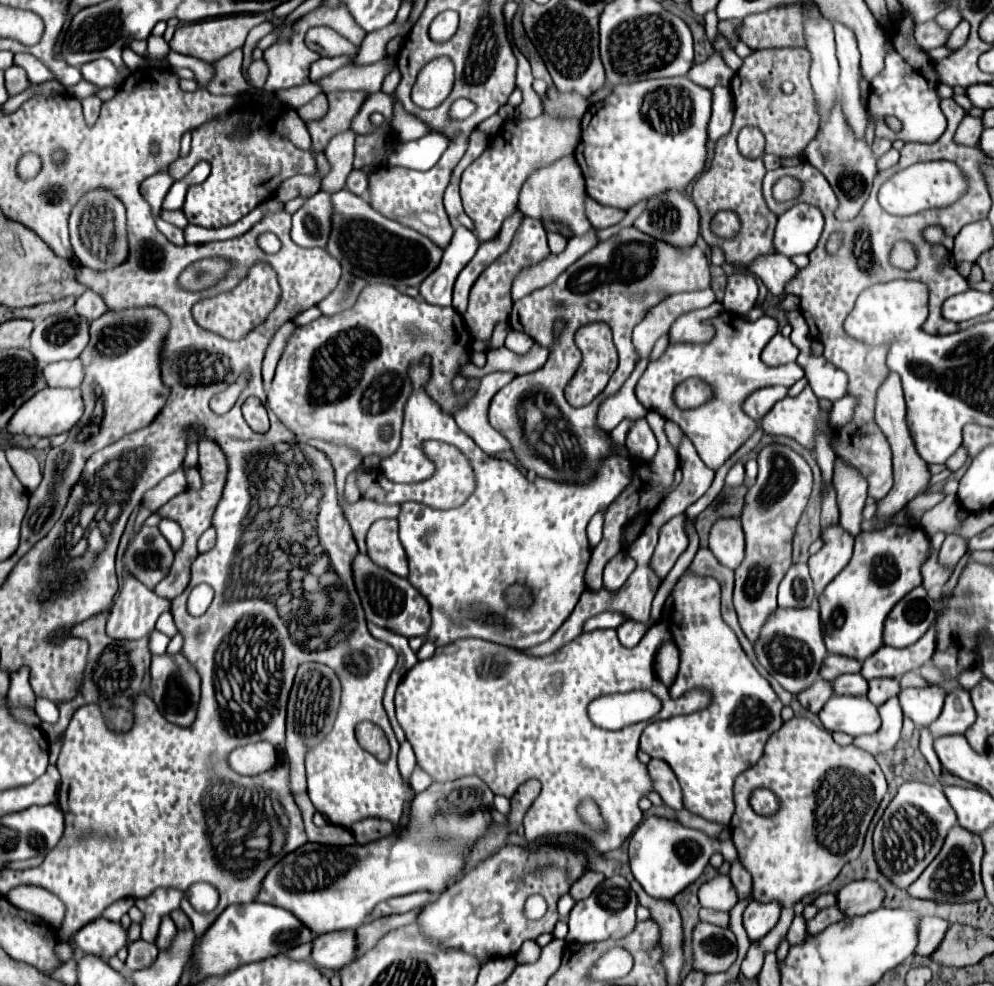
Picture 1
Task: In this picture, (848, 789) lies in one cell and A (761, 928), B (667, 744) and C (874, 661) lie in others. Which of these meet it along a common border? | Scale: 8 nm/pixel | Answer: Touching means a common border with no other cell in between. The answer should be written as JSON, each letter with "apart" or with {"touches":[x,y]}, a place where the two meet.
{"A":{"touches":[768,902]},"B":{"touches":[747,769]},"C":"apart"}

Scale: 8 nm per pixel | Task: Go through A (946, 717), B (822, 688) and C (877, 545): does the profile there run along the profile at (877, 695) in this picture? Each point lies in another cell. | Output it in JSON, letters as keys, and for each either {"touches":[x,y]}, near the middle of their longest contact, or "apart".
{"A":"apart","B":"apart","C":"apart"}

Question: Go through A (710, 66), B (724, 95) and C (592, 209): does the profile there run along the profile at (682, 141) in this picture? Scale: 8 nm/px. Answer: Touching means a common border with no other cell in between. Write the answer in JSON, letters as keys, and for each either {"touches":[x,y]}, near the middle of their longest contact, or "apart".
{"A":{"touches":[696,83]},"B":{"touches":[709,113]},"C":{"touches":[596,200]}}

